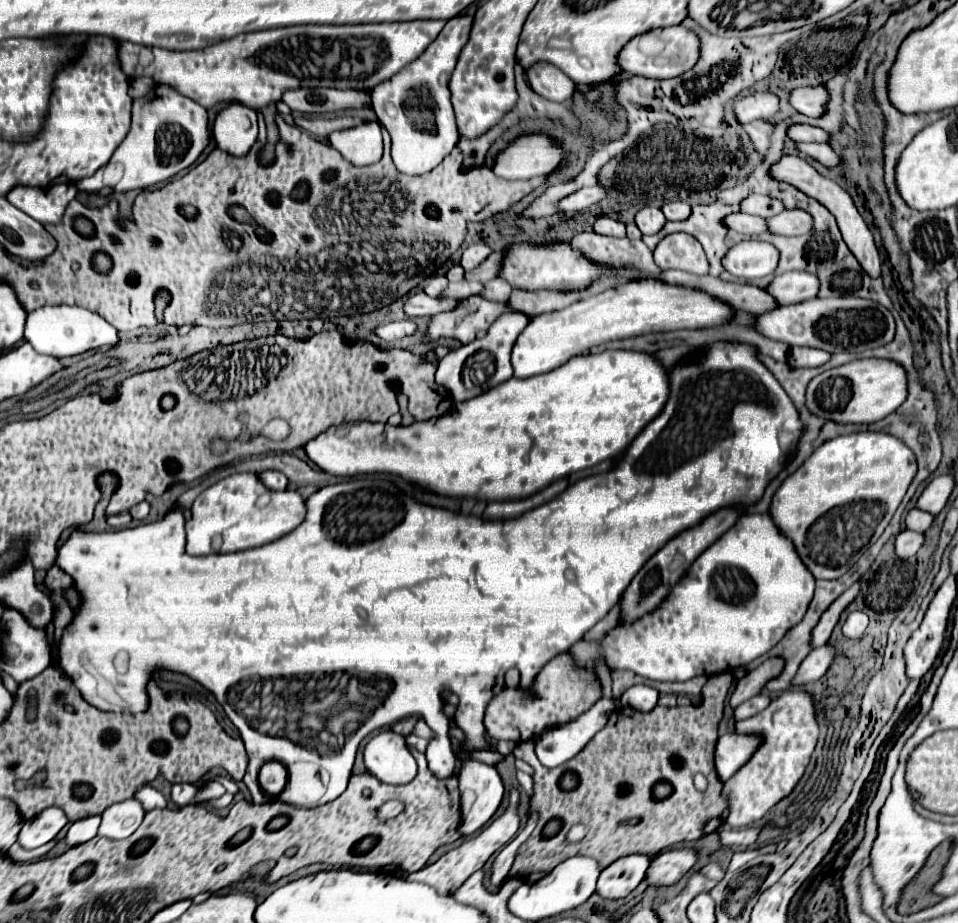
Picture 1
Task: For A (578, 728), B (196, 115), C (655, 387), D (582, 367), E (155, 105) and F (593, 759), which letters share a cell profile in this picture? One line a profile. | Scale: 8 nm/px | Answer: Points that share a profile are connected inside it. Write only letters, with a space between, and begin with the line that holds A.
A
B E
C D
F

